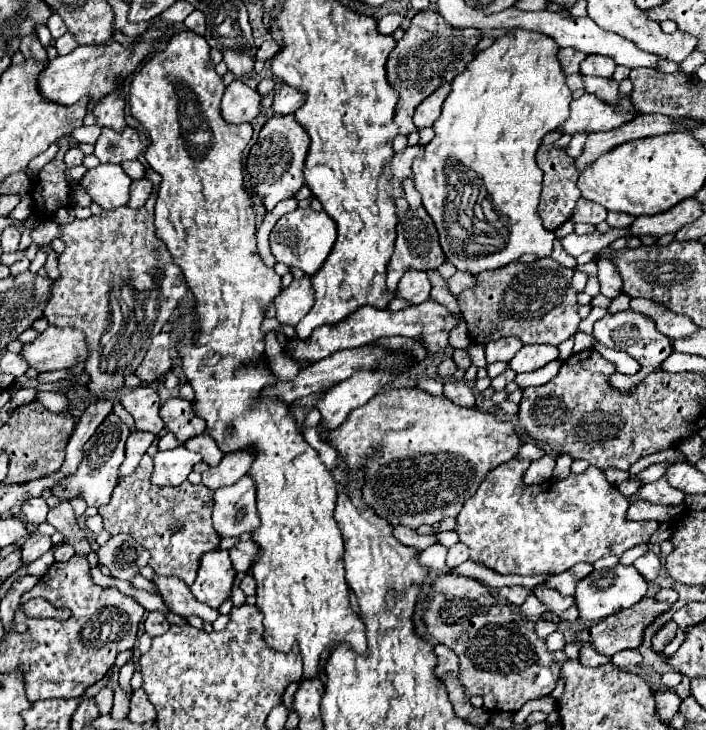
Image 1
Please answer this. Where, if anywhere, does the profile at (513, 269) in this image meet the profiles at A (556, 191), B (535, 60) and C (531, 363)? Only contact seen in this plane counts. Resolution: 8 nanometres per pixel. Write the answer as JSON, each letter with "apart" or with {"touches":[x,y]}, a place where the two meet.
{"A":"apart","B":{"touches":[496,268]},"C":{"touches":[541,343]}}

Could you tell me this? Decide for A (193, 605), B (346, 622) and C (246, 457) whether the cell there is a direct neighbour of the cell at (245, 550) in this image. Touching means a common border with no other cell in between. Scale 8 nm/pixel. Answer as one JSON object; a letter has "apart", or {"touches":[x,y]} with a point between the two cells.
{"A":"apart","B":{"touches":[258,555]},"C":"apart"}

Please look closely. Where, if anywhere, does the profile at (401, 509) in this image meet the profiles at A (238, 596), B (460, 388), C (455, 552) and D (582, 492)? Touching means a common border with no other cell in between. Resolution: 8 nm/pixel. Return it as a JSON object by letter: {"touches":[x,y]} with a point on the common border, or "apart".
{"A":"apart","B":{"touches":[456,403]},"C":"apart","D":{"touches":[482,483]}}

